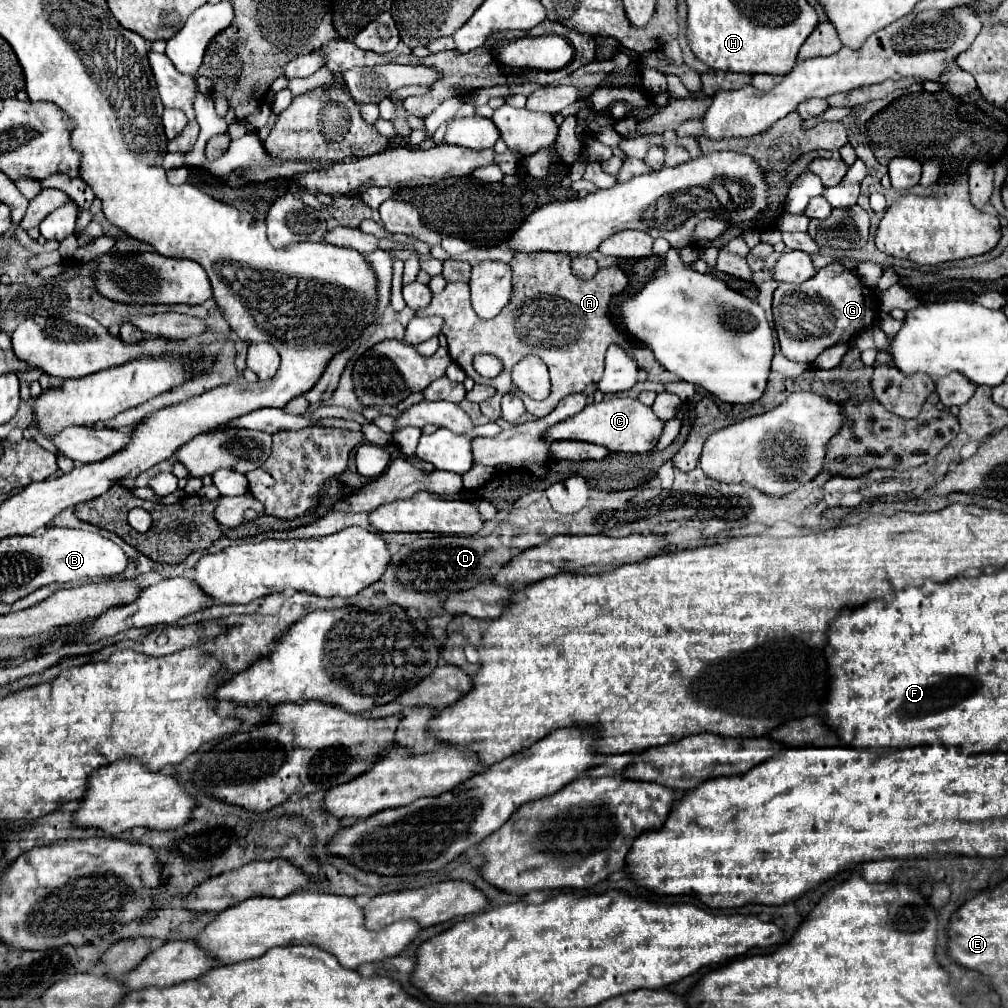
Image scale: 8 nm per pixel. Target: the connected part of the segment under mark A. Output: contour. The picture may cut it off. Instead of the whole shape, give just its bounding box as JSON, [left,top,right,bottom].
[416,253,664,421]

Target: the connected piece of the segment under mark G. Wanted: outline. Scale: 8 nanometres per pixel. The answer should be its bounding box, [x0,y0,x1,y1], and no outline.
[772,261,878,363]

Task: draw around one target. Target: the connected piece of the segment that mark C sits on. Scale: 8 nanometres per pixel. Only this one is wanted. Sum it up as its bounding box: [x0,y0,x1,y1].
[546,399,664,453]

